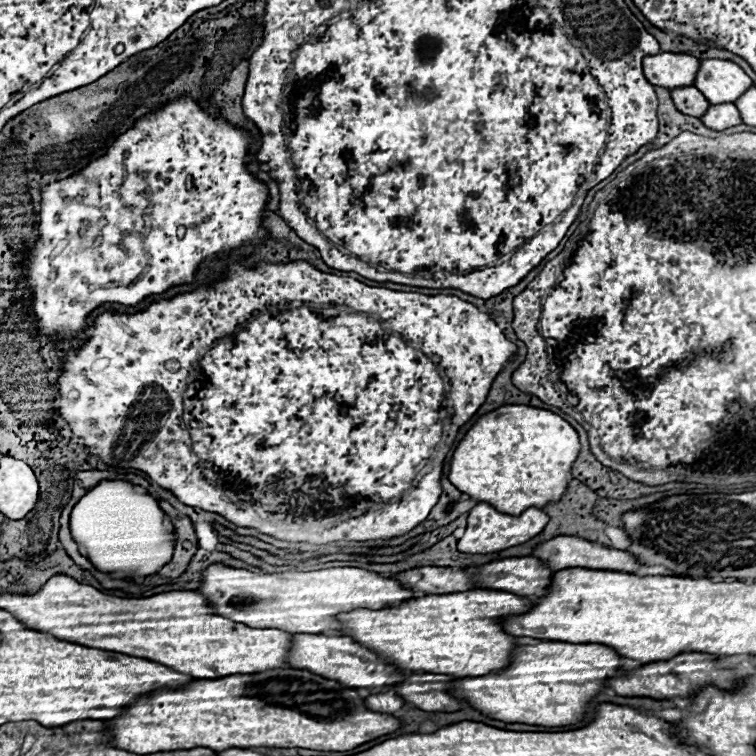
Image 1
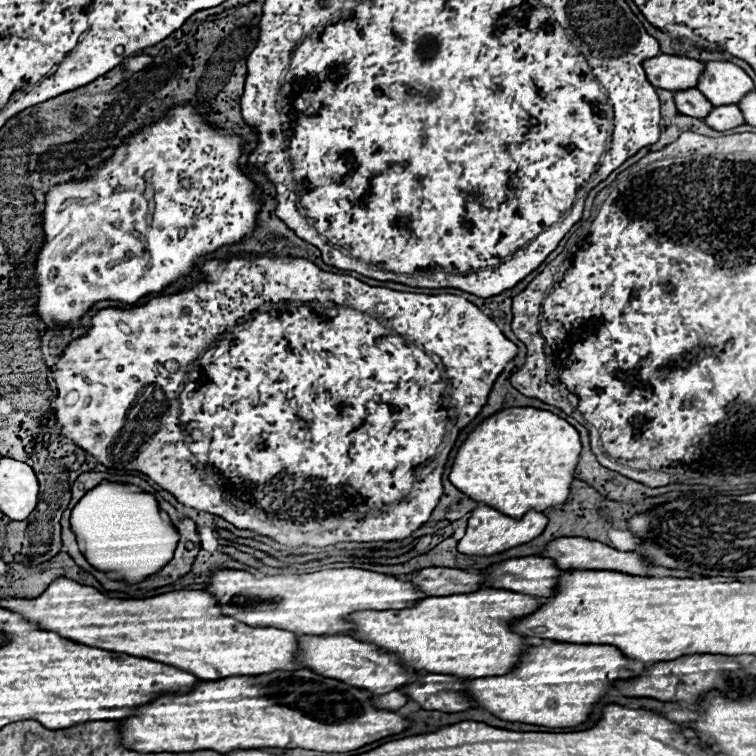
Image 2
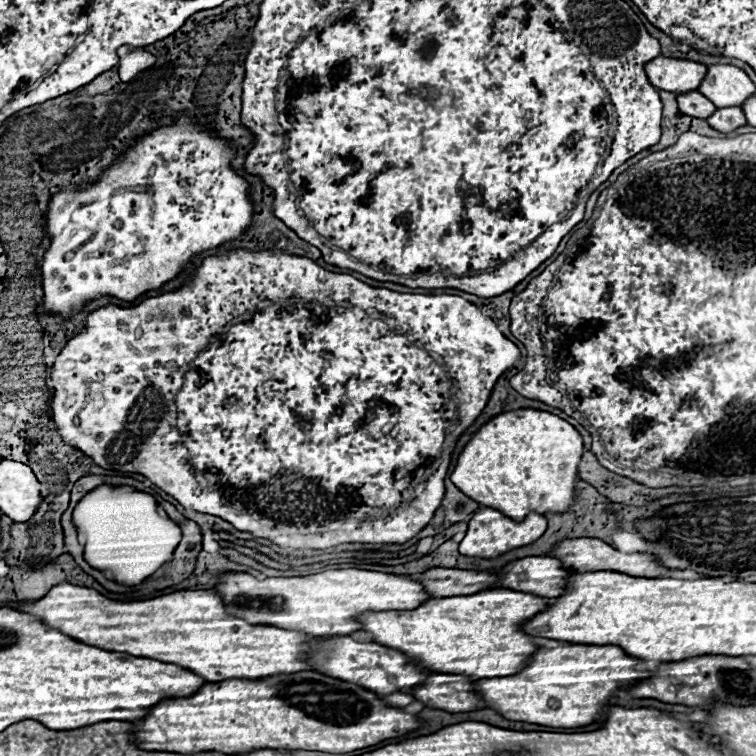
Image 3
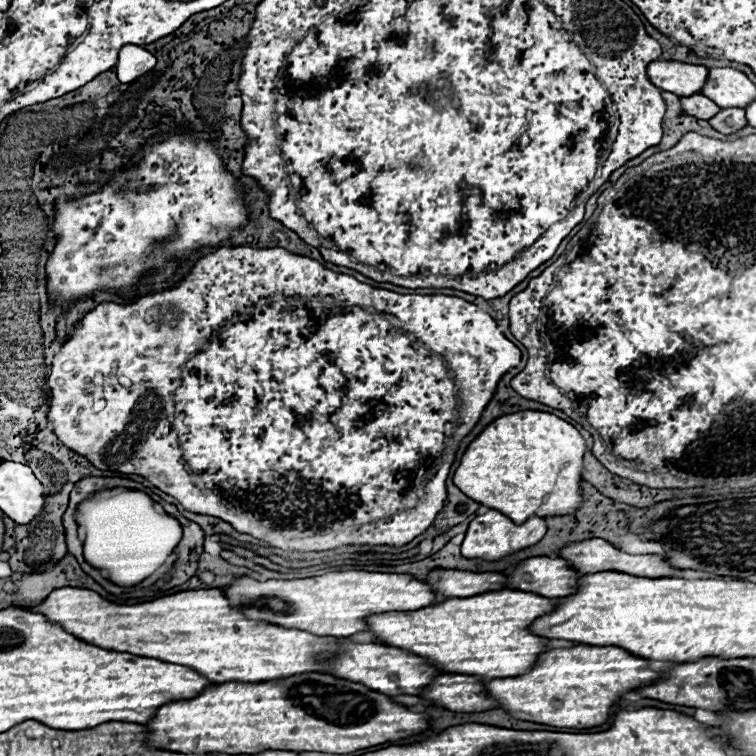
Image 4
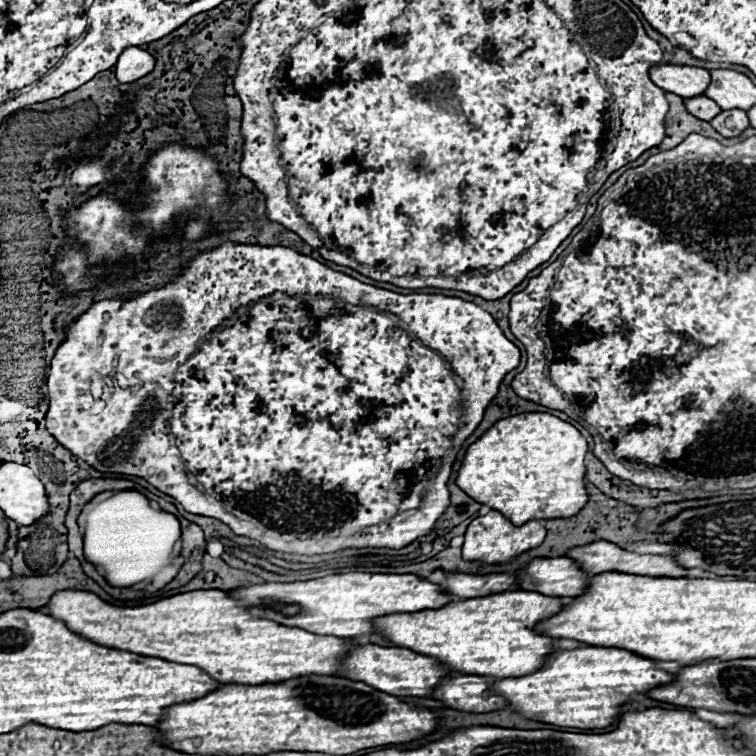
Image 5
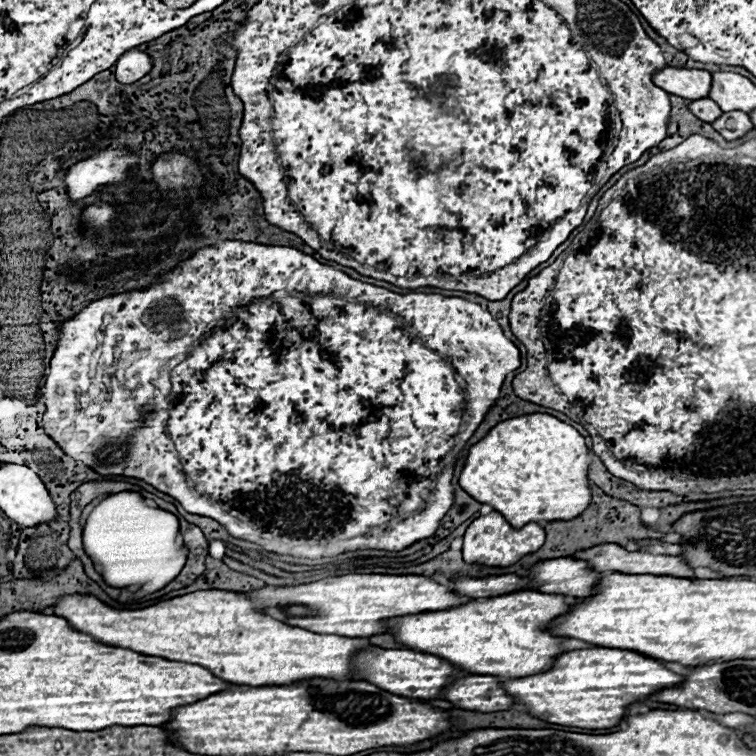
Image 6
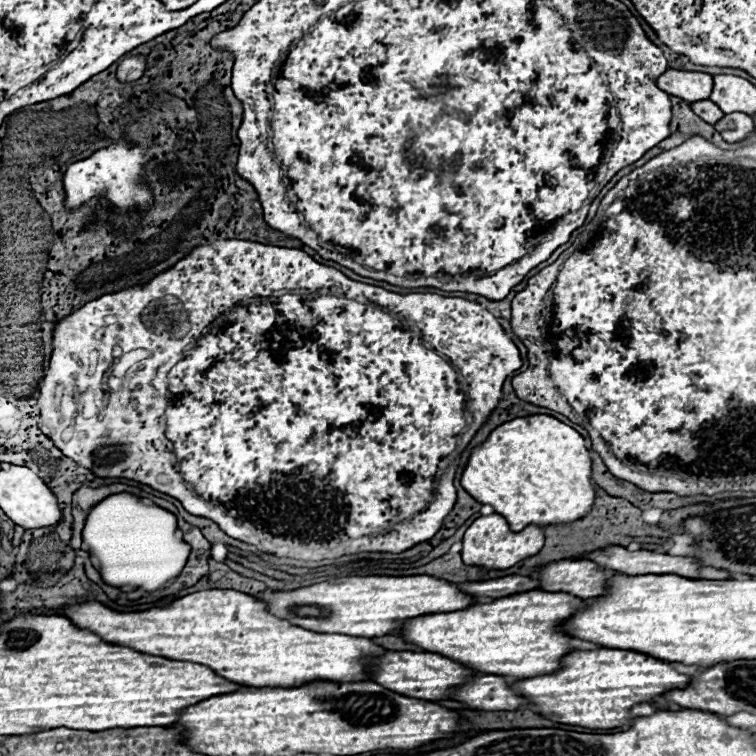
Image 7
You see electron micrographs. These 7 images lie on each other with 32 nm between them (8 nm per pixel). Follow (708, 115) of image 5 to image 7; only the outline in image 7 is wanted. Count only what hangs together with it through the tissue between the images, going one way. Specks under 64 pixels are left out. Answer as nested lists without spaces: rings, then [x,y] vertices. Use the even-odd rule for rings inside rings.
[[[698,100],[698,102],[690,104],[690,108],[696,116],[700,116],[708,124],[716,124],[716,120],[720,120],[720,116],[724,116],[724,112],[712,100]]]

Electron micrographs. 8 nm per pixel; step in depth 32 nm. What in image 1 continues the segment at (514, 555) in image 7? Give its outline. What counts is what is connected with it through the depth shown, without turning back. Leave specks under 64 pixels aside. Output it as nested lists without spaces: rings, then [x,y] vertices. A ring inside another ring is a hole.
[[[478,502],[470,512],[468,512],[468,526],[466,526],[466,534],[458,540],[458,550],[466,552],[466,554],[490,554],[490,552],[500,552],[504,548],[528,542],[530,538],[534,538],[536,534],[540,534],[544,530],[544,526],[548,524],[548,514],[542,508],[526,508],[520,516],[510,516],[510,514],[502,514],[496,512],[492,506]]]

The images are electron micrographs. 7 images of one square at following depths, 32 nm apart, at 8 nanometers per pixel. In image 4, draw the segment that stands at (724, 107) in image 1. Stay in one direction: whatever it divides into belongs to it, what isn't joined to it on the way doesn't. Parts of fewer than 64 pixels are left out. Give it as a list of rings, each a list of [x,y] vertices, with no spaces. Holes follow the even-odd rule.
[[[722,108],[708,122],[710,122],[712,128],[716,128],[722,134],[734,134],[734,132],[738,132],[740,128],[744,128],[748,124],[742,108]]]

